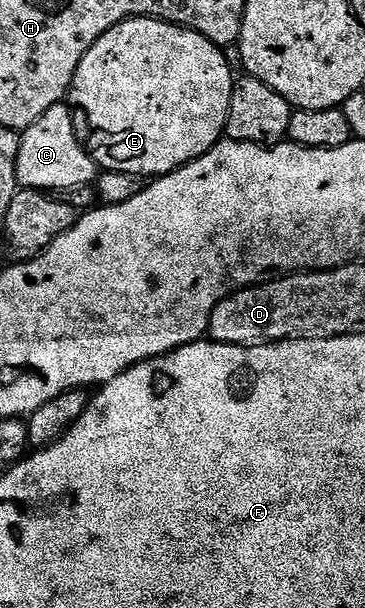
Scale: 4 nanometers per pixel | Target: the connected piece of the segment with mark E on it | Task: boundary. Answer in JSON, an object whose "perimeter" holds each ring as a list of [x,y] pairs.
{"perimeter":[[[142,17],[139,19],[128,19],[119,25],[115,25],[79,61],[79,69],[75,69],[75,77],[69,86],[67,96],[68,102],[72,104],[78,112],[85,114],[85,119],[89,122],[89,127],[93,132],[87,135],[87,150],[97,163],[101,171],[114,171],[115,173],[127,173],[134,177],[149,175],[148,177],[160,177],[170,175],[172,171],[178,171],[188,163],[193,163],[199,157],[203,157],[217,143],[222,142],[225,135],[225,126],[229,116],[229,106],[231,105],[231,93],[235,82],[235,74],[229,68],[229,63],[225,60],[226,52],[217,47],[207,37],[203,37],[197,31],[191,31],[187,27],[178,27],[175,23],[165,23],[162,19],[150,19]]]}

